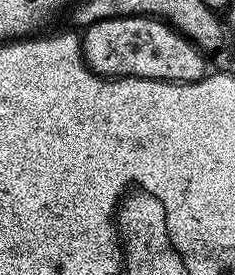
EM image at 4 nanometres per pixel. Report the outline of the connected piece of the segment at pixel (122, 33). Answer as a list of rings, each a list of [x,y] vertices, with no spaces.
[[[128,16],[100,20],[81,35],[82,60],[103,78],[151,78],[161,82],[199,82],[208,73],[207,55],[179,30],[159,18]]]

